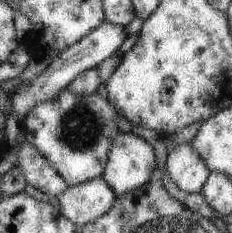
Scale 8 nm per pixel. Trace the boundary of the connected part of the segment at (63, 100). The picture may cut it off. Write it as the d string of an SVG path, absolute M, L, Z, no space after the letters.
M68 85L52 99L46 99L30 107L19 121L25 141L32 143L46 159L67 186L84 183L102 174L108 159L108 147L120 133L116 127L117 114L107 99L98 93L76 95L68 91Z

